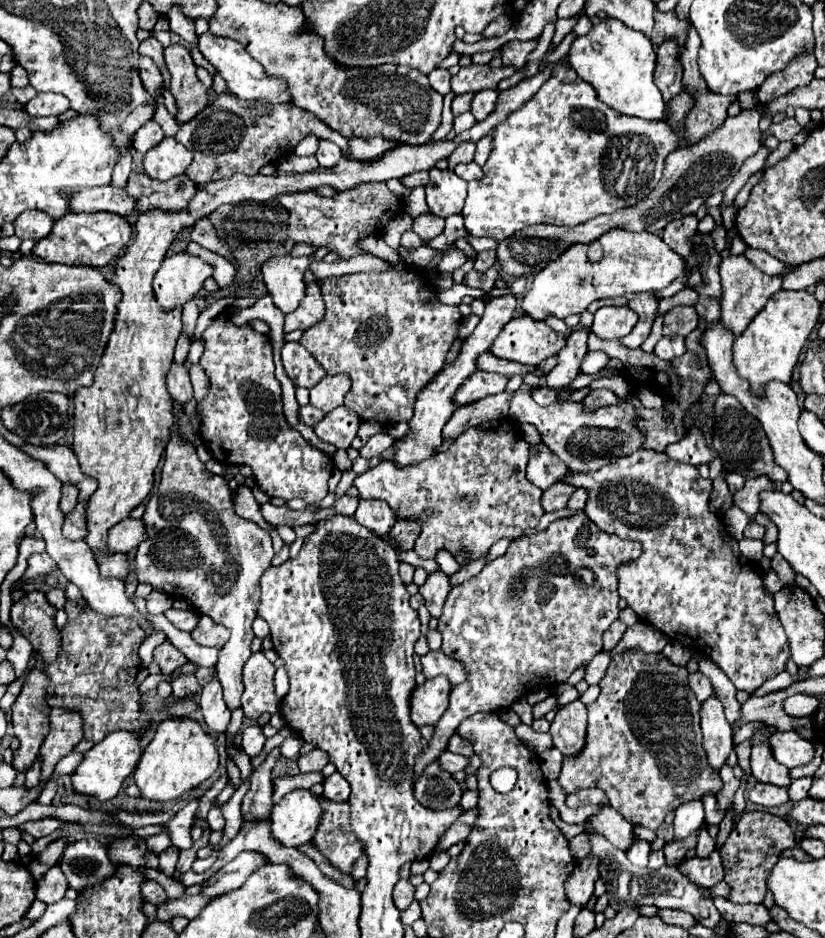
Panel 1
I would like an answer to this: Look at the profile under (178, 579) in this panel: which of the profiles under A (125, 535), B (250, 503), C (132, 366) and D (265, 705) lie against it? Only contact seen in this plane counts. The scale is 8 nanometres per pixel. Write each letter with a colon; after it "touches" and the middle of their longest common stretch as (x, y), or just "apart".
A: touches (146, 533)
B: touches (245, 518)
C: touches (168, 438)
D: touches (242, 680)

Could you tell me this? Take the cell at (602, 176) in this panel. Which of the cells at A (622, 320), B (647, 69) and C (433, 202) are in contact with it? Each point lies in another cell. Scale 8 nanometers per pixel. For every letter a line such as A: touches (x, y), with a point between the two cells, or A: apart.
A: apart
B: touches (604, 102)
C: touches (465, 197)

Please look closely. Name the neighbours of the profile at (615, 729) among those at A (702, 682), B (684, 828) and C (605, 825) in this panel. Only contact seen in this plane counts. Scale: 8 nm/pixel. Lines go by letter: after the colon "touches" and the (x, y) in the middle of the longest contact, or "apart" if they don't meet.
A: touches (692, 690)
B: touches (686, 802)
C: touches (621, 814)

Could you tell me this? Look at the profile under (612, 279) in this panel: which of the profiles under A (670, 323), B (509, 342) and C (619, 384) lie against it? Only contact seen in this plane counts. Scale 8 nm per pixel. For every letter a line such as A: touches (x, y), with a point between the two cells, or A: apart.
A: apart
B: touches (533, 318)
C: apart

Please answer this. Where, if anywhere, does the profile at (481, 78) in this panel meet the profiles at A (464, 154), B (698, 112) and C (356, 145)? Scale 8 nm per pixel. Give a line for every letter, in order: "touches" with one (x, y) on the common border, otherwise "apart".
A: apart
B: apart
C: apart

